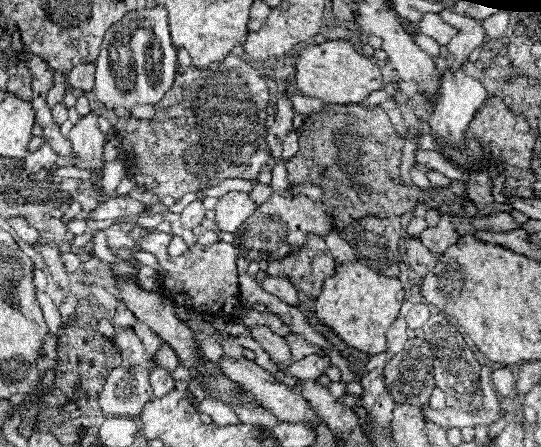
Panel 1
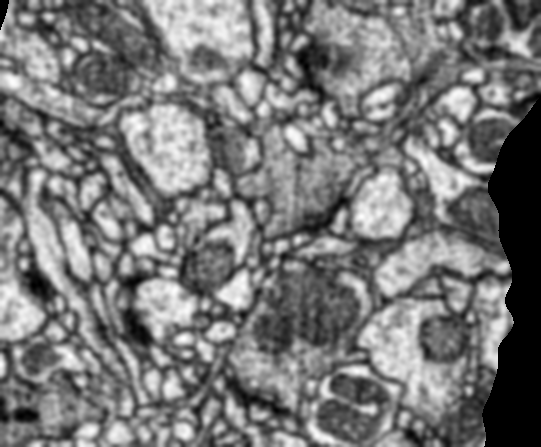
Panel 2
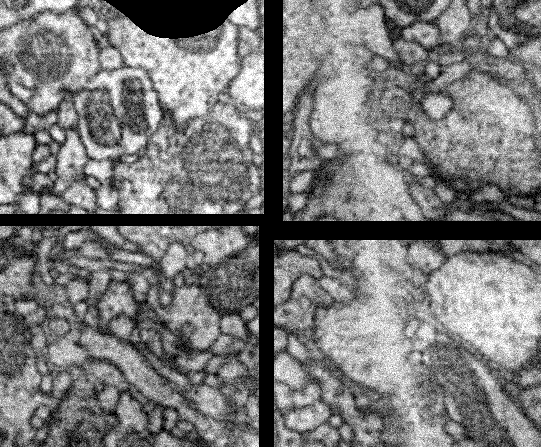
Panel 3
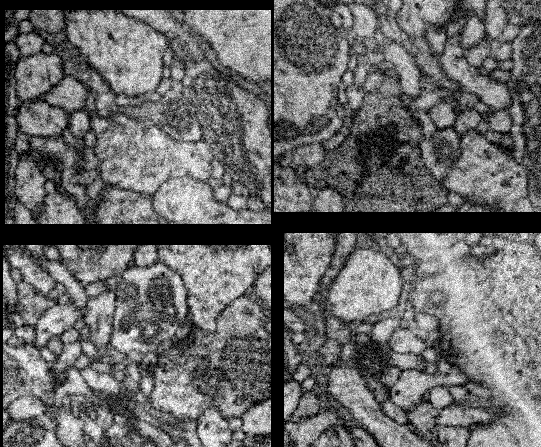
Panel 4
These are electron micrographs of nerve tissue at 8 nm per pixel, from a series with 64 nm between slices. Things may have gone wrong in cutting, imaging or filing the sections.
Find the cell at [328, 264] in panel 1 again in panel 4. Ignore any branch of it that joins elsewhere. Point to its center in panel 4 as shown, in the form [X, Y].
[336, 444]

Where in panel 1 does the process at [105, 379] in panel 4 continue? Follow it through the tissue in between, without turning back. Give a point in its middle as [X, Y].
[88, 142]

